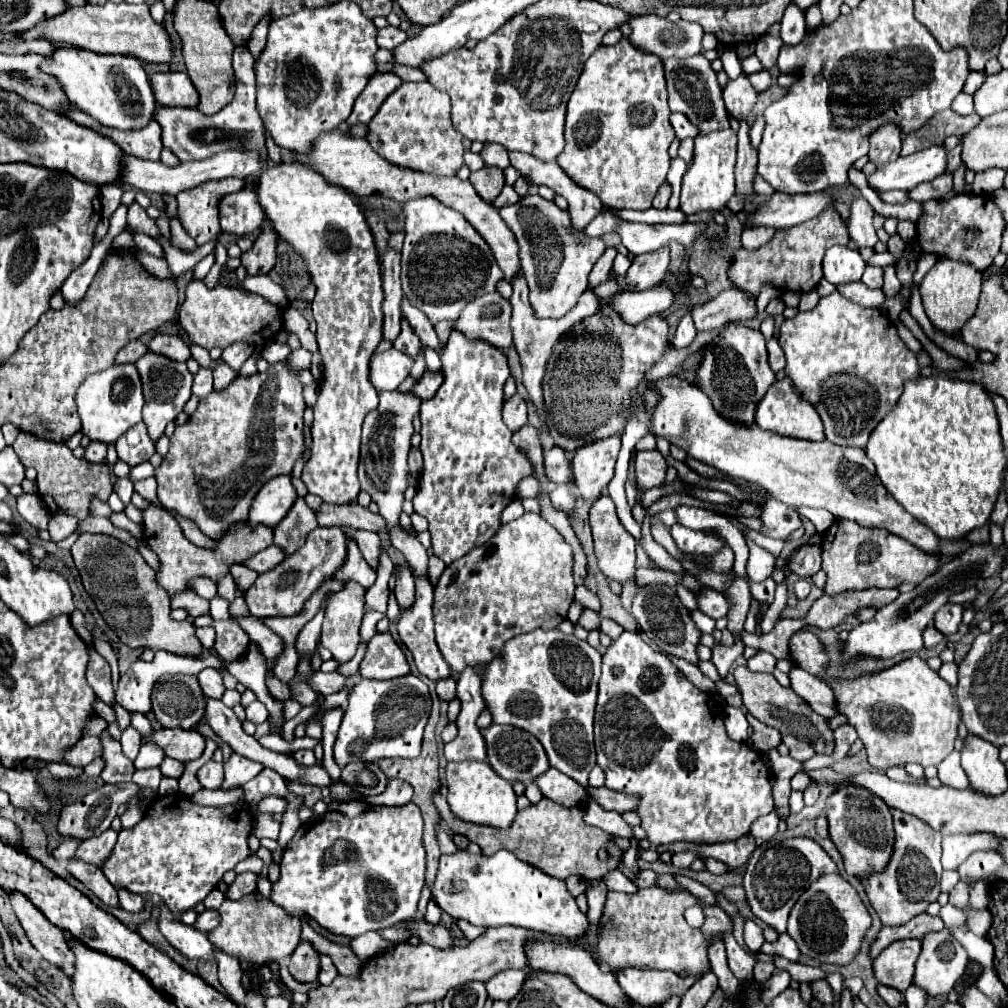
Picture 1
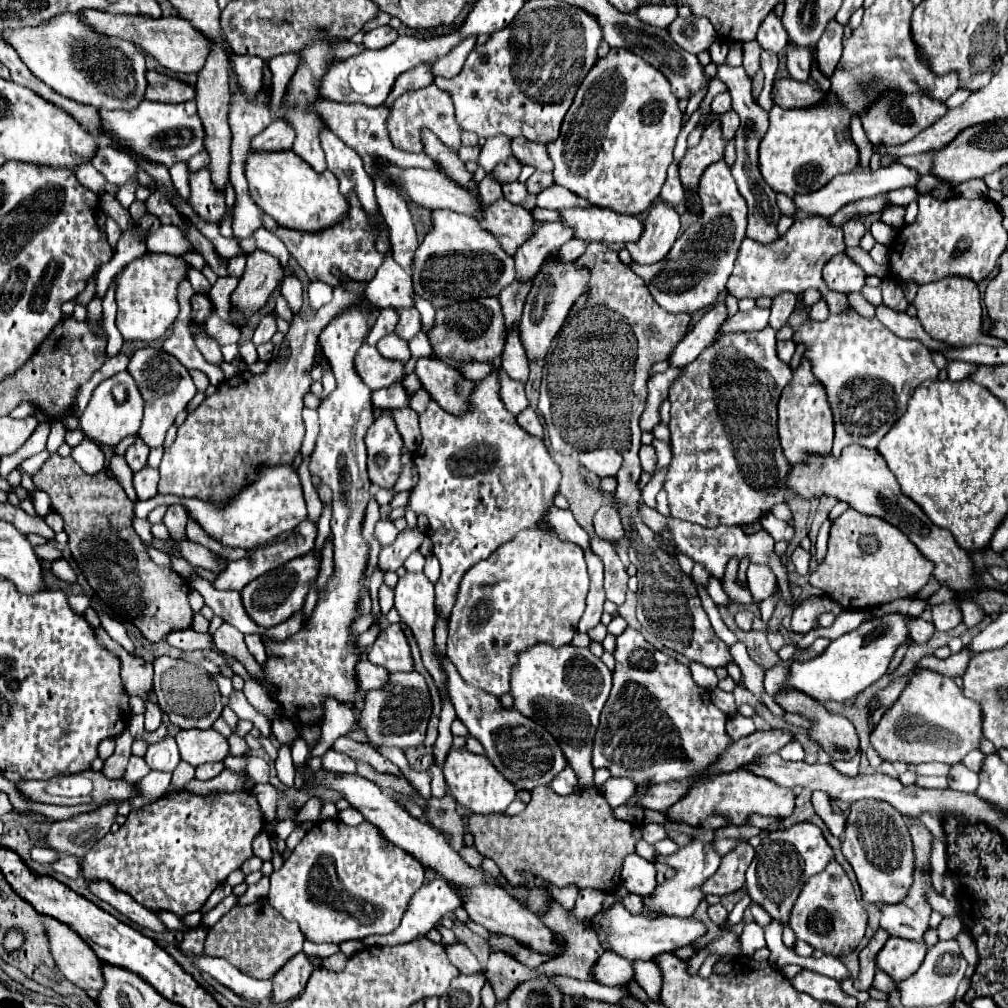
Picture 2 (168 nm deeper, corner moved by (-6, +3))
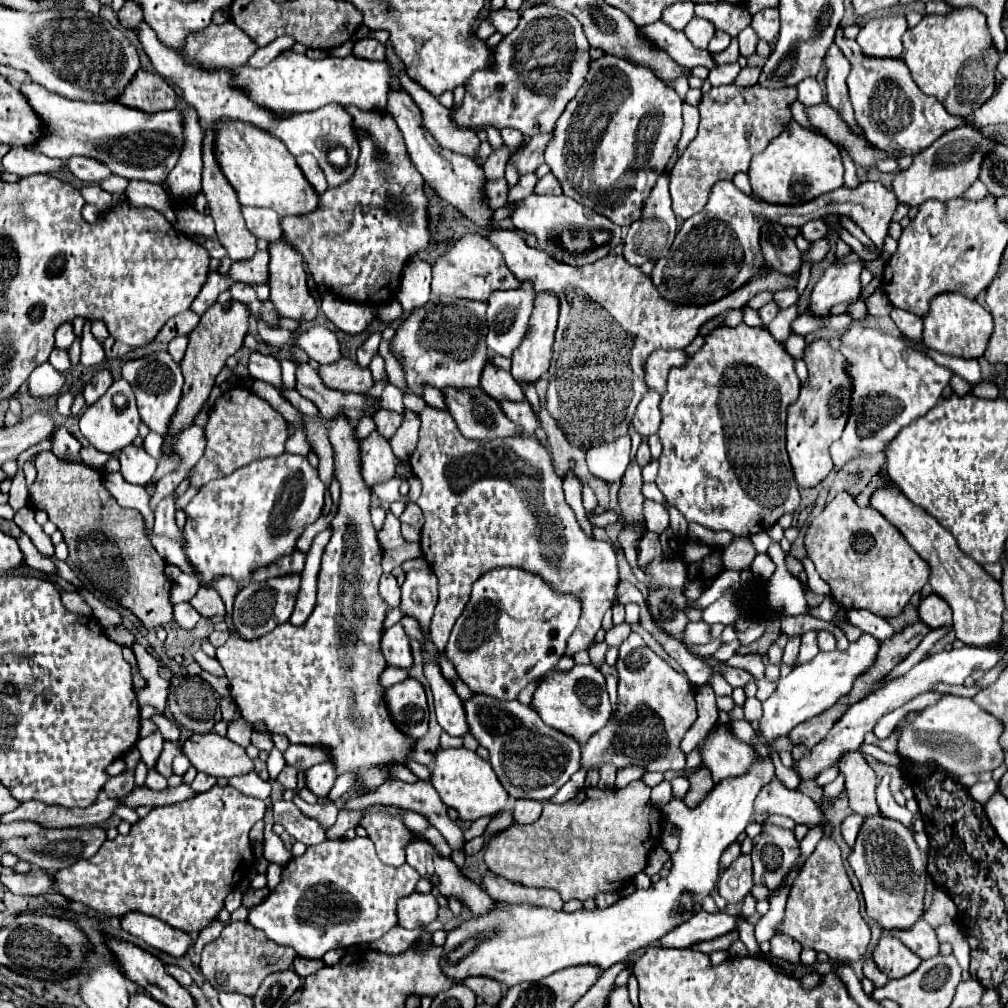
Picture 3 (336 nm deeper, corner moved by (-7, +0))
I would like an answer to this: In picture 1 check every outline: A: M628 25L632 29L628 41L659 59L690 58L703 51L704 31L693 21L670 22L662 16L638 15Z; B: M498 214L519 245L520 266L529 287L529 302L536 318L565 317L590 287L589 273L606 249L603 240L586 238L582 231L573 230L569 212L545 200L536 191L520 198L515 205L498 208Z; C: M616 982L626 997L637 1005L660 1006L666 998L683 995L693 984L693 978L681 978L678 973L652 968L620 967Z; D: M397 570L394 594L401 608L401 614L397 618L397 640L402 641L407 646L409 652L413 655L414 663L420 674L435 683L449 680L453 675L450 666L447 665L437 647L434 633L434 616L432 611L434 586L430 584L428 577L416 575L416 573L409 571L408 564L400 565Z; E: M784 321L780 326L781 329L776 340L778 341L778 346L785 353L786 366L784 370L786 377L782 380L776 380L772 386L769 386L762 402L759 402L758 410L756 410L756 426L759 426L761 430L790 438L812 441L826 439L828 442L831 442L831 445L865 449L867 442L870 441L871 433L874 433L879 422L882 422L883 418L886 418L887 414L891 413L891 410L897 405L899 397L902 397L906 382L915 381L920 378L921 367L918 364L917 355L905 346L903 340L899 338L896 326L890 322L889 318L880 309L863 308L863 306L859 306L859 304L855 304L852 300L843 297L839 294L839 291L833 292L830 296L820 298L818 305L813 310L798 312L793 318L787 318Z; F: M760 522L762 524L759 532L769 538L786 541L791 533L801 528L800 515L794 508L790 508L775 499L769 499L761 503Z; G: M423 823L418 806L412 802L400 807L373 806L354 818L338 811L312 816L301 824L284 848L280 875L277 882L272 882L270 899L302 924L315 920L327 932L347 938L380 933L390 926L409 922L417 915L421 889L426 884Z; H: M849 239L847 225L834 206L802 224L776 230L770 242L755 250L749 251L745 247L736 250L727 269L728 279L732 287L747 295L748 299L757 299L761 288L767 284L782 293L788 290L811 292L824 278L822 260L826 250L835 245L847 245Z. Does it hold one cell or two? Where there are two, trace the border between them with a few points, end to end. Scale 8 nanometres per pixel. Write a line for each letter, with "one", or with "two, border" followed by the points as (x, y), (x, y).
A: one
B: one
C: one
D: two, border (413, 572), (414, 601), (409, 608), (401, 611)
E: two, border (786, 377), (791, 380), (794, 387), (818, 414), (823, 424), (823, 432), (826, 438)
F: one
G: one
H: one

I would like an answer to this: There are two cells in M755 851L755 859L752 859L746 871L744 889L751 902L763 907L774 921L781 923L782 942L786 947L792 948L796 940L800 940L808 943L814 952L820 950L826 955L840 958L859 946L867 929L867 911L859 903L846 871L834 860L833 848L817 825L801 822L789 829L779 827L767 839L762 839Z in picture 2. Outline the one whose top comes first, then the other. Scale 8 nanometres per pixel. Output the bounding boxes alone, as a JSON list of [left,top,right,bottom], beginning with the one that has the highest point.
[[744,822,834,947],[790,860,868,958]]

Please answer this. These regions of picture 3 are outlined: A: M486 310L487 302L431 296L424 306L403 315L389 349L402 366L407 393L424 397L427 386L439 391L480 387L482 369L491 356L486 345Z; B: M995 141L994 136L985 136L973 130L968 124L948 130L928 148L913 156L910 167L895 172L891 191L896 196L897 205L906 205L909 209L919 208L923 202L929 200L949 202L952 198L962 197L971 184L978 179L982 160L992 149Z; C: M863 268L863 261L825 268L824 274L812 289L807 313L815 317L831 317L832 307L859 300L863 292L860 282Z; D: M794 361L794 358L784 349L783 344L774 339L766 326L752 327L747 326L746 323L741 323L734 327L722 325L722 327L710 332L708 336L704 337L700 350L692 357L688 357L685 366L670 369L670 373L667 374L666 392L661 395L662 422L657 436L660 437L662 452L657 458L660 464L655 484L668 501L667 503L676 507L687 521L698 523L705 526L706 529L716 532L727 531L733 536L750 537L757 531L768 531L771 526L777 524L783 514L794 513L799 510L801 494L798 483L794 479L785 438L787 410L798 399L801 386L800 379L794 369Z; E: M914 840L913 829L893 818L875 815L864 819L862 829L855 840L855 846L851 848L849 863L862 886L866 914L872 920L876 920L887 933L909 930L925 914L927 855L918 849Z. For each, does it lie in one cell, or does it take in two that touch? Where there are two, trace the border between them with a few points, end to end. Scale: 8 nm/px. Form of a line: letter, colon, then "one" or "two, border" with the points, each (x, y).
A: one
B: one
C: one
D: one
E: one

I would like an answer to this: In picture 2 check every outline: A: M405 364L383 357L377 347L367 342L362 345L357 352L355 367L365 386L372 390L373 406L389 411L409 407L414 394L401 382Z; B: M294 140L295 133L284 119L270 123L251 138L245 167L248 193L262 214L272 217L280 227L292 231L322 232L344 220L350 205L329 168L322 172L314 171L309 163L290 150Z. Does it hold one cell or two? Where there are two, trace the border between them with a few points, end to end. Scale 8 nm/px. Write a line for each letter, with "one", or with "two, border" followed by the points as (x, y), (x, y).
A: two, border (400, 382), (394, 382), (390, 386), (376, 389), (372, 392)
B: two, border (289, 150), (269, 152), (250, 152)

